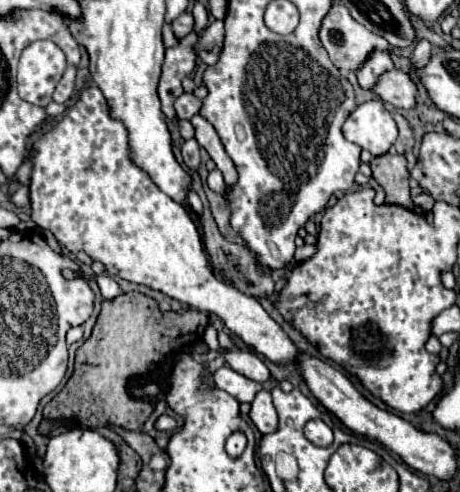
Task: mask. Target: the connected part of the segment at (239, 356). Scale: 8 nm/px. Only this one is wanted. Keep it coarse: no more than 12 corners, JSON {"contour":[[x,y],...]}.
{"contour":[[225,350],[227,364],[255,382],[271,378],[257,354]]}

